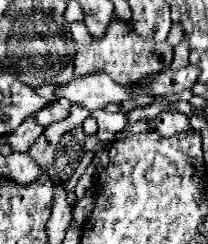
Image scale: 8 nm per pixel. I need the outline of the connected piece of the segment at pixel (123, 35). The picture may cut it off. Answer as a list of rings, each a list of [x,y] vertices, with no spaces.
[[[112,19],[108,29],[104,31],[104,37],[92,39],[86,51],[76,53],[74,73],[76,75],[86,75],[86,73],[94,73],[94,71],[106,71],[116,83],[132,85],[140,77],[168,67],[172,63],[172,57],[174,57],[174,51],[168,45],[168,41],[152,45],[144,37],[138,37],[138,33],[132,29],[132,23]]]

